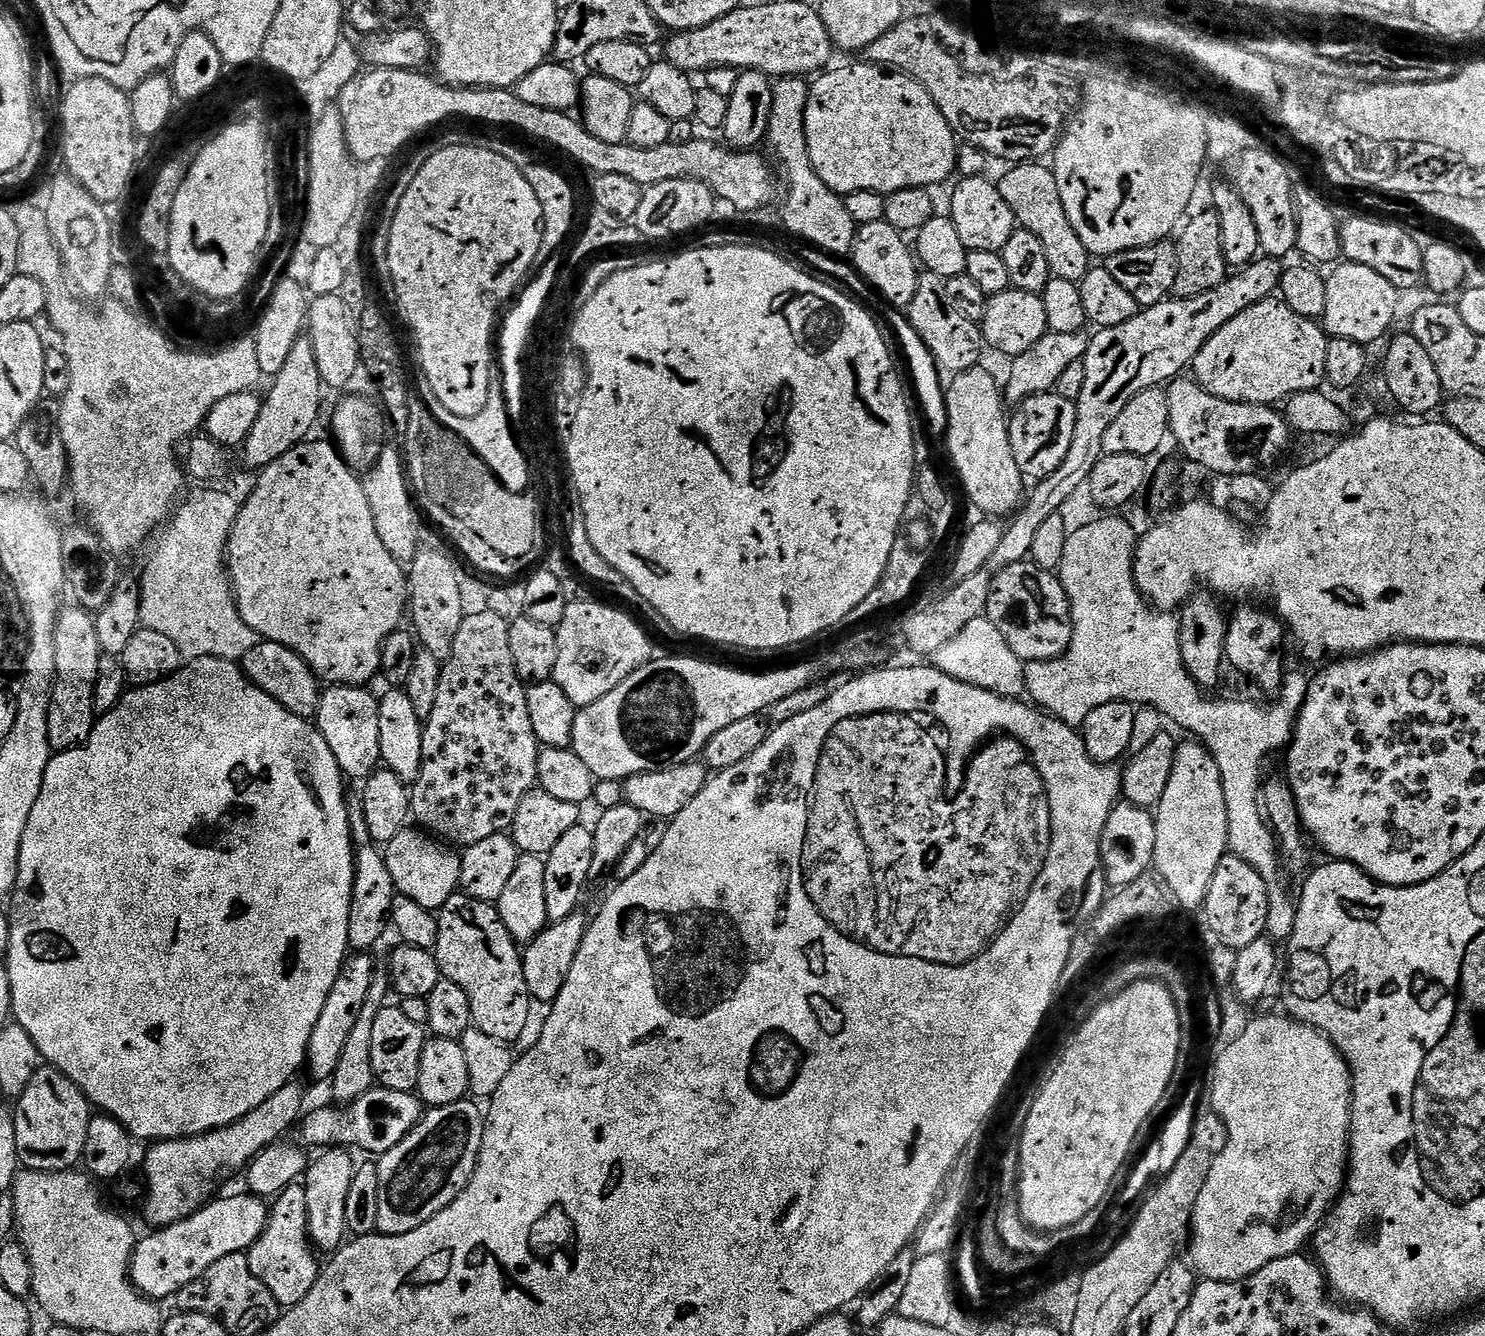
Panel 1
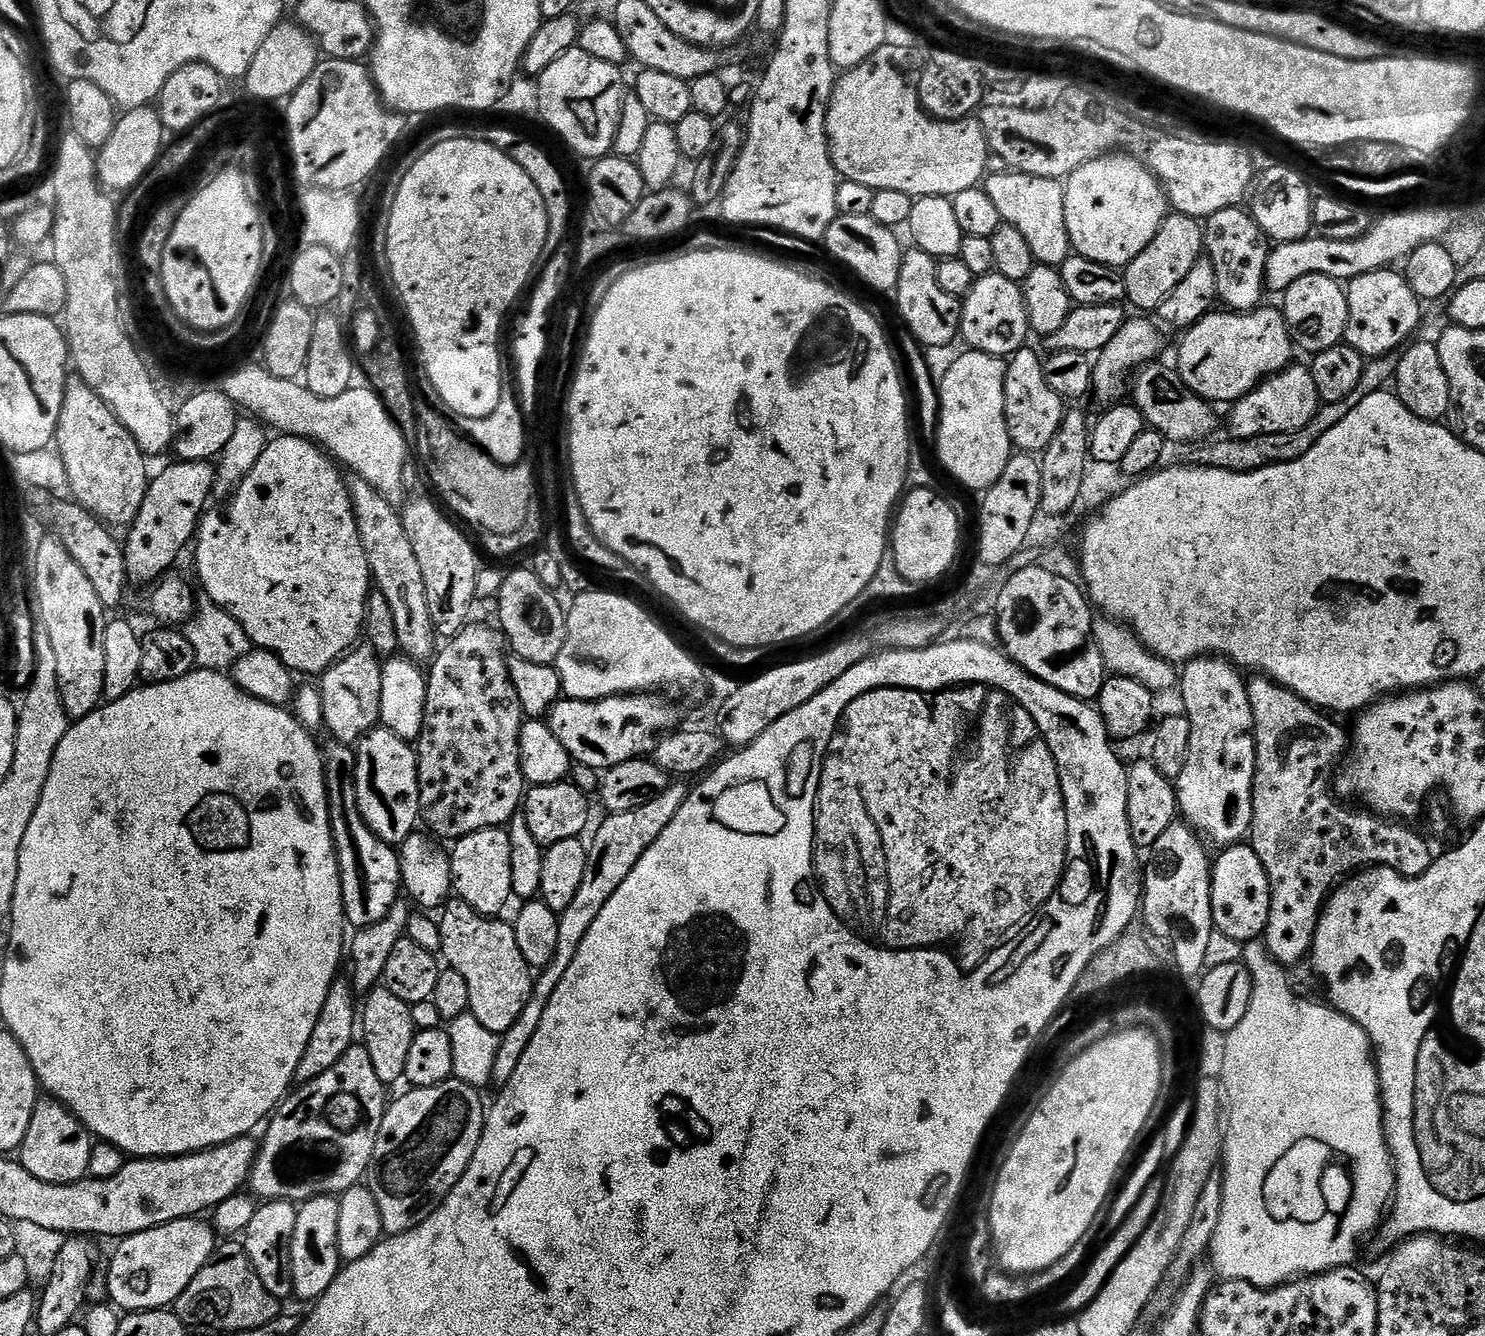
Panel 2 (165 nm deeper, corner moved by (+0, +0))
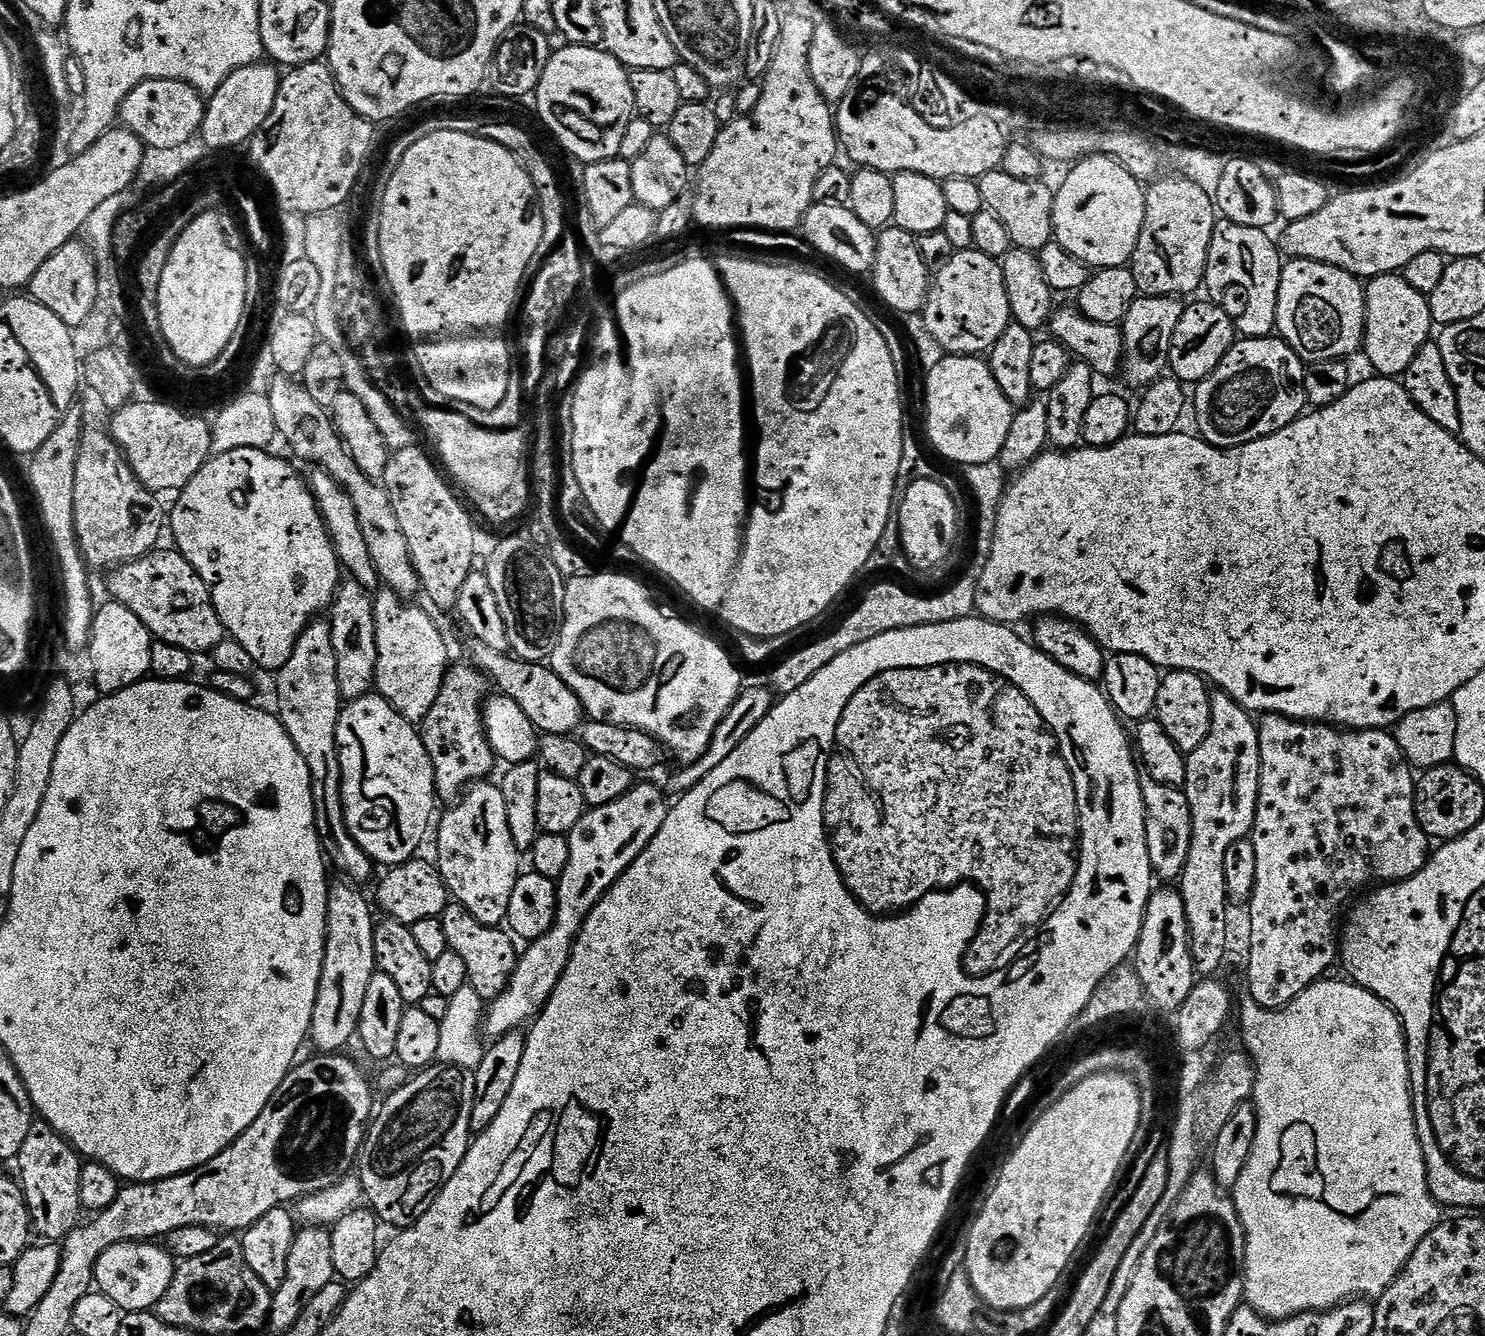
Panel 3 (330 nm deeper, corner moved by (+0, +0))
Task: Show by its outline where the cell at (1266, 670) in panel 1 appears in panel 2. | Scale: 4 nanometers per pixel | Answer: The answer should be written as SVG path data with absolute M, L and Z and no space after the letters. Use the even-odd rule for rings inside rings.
M1263 674L1251 678L1253 680L1249 679L1247 685L1256 727L1256 773L1252 787L1250 843L1258 858L1262 858L1262 866L1266 866L1270 882L1270 918L1266 922L1262 944L1268 947L1267 955L1273 961L1289 966L1309 959L1320 911L1341 881L1373 866L1393 868L1405 878L1420 876L1431 866L1434 851L1407 823L1377 816L1360 806L1343 808L1340 805L1343 803L1330 791L1330 785L1334 780L1334 769L1349 751L1349 733L1345 729L1343 732L1332 721L1335 719L1331 715L1301 696L1295 696L1275 680L1269 680Z

